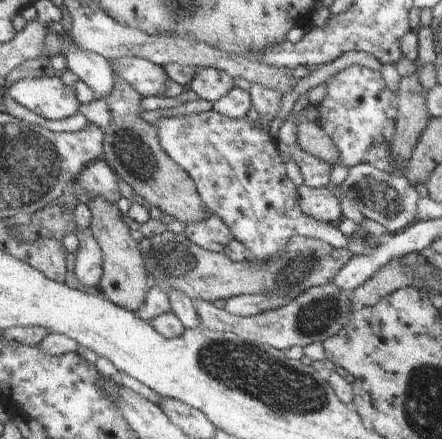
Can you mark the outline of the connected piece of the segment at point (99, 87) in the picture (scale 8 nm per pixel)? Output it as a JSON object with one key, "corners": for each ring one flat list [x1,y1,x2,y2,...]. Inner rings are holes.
{"corners":[[65,42,62,55,66,60,66,69,86,82,94,90,97,99,106,99,113,92,115,71,109,59,95,52,81,50,73,42]]}

